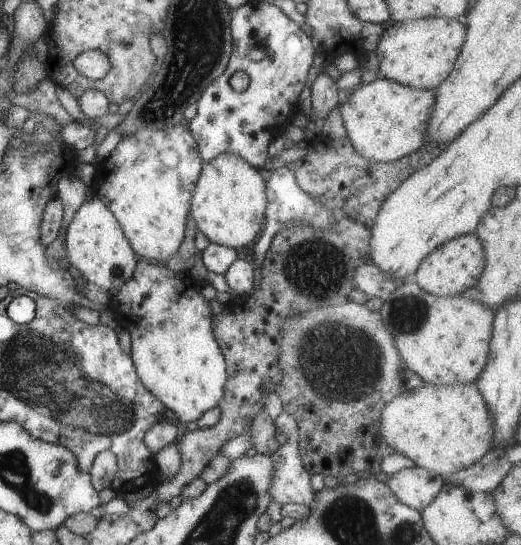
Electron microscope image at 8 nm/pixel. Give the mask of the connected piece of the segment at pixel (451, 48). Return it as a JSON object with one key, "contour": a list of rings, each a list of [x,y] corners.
{"contour":[[[422,17],[400,22],[394,21],[390,24],[380,35],[374,50],[379,60],[379,76],[415,89],[435,89],[452,70],[453,62],[461,51],[465,39],[465,26],[456,18]]]}

